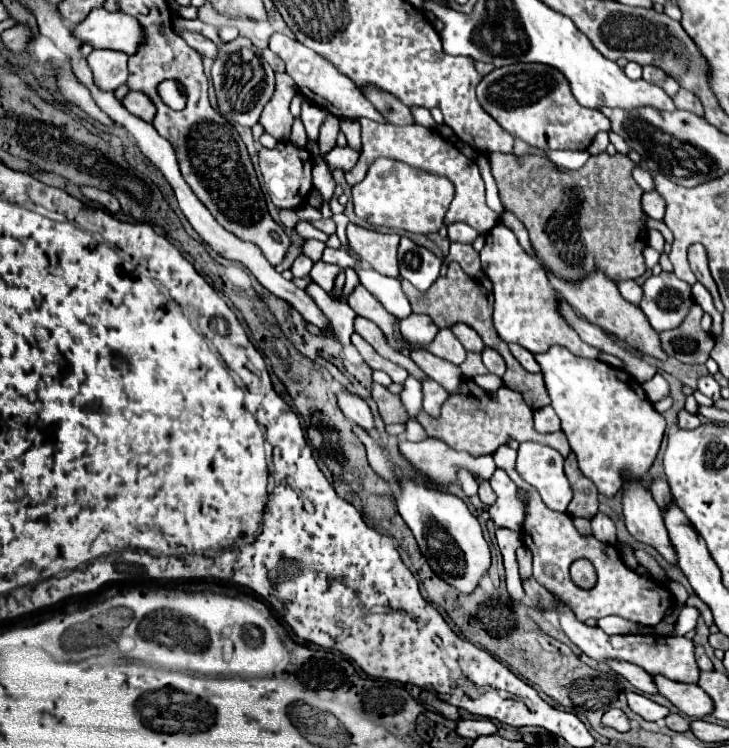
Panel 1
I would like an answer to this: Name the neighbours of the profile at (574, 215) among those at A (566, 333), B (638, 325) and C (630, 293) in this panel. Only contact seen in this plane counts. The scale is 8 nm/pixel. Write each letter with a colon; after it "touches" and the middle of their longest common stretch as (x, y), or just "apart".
A: touches (540, 263)
B: touches (583, 277)
C: touches (625, 280)

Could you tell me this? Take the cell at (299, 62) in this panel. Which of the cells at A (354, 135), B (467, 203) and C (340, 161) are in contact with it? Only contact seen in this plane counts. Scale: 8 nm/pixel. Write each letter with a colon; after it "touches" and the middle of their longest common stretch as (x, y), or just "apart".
A: touches (349, 119)
B: touches (372, 119)
C: apart

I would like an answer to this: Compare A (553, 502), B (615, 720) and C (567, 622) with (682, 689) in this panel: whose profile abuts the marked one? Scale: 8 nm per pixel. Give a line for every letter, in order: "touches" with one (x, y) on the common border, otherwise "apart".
A: apart
B: apart
C: touches (674, 680)

